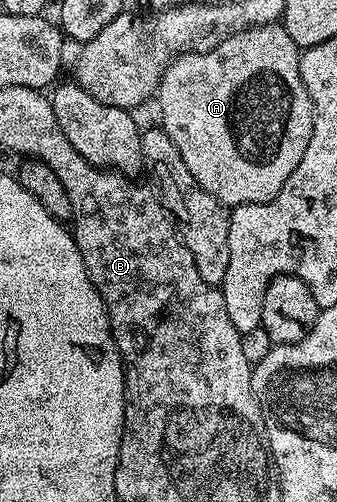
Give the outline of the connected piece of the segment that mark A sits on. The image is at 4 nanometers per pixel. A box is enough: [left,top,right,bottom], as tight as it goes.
[156,22,314,209]

